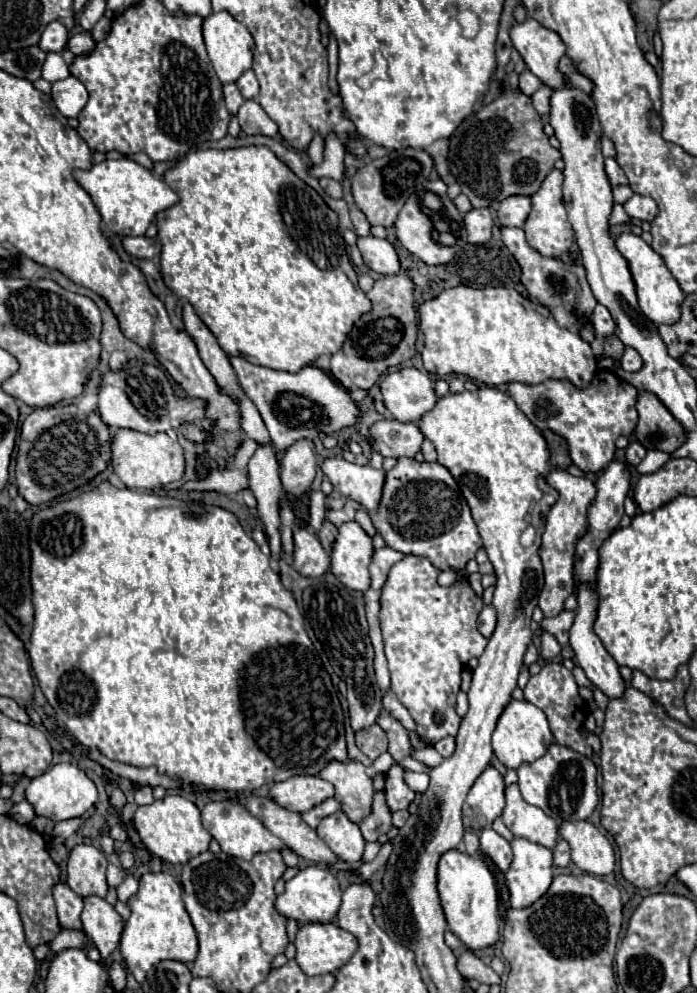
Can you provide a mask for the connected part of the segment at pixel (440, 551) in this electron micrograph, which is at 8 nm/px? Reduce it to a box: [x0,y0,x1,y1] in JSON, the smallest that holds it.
[371,457,483,571]

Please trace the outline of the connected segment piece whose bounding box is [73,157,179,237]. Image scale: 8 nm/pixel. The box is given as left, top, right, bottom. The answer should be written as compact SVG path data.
M125 157L115 161L107 159L103 163L93 165L87 171L77 169L73 177L91 195L105 227L121 237L143 235L159 211L169 209L179 201L177 193L163 179L155 177L149 169Z

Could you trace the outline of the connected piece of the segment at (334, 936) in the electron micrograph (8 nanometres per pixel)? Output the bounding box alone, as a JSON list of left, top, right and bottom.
[295,923,357,975]

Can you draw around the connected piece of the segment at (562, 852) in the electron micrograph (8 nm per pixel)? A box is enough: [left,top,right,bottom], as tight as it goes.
[553,839,571,867]

